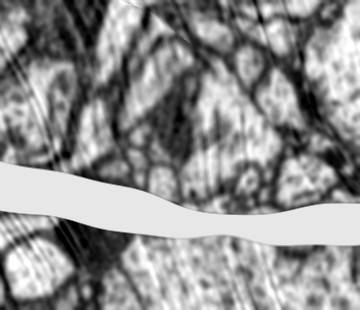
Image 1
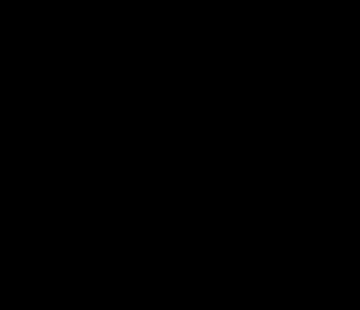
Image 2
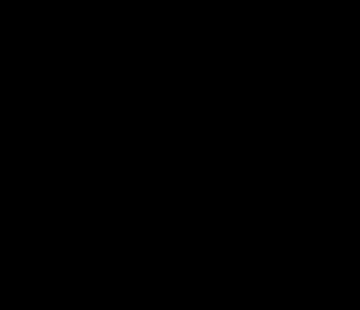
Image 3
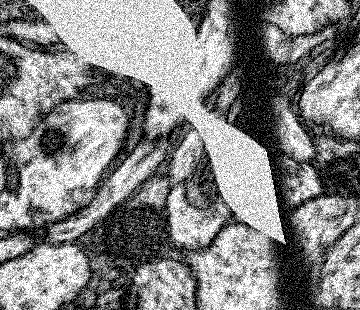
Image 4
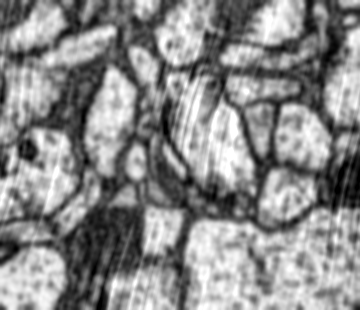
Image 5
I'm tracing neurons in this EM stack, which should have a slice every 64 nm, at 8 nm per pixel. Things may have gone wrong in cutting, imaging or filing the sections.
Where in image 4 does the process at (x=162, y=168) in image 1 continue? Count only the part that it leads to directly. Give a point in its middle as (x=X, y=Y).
(x=192, y=226)

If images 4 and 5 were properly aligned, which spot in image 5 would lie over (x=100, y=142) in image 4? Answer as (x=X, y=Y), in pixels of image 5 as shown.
(x=56, y=160)

